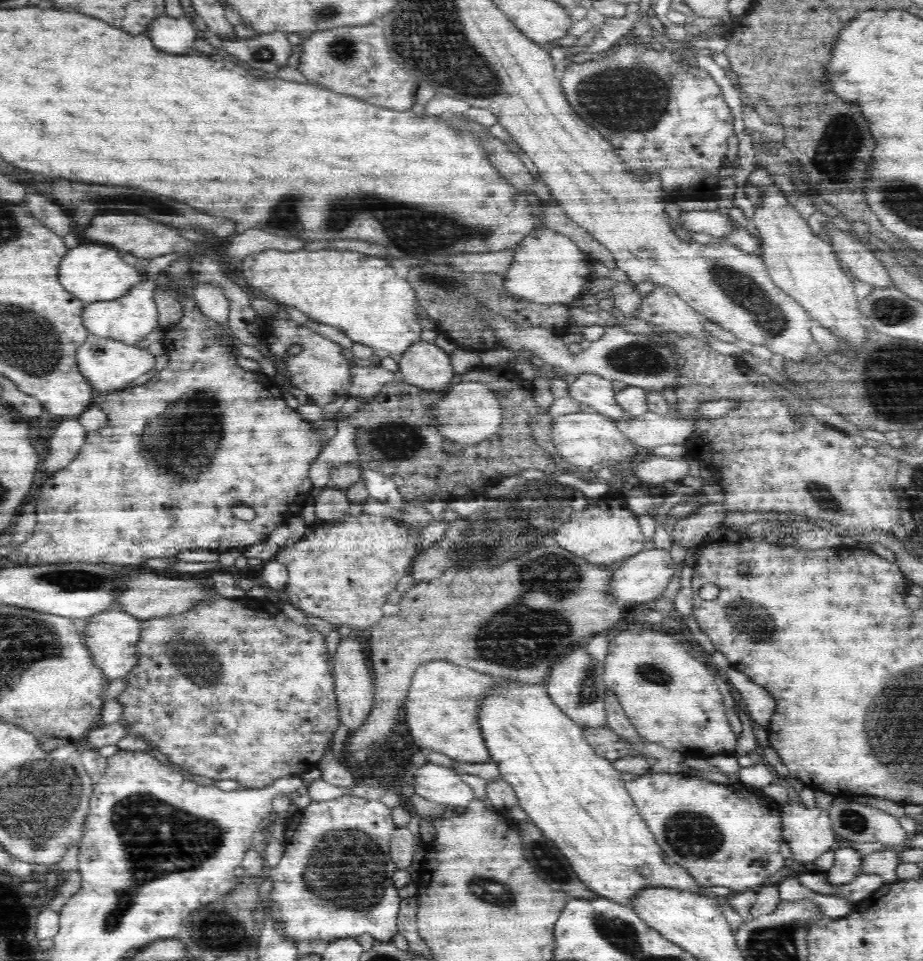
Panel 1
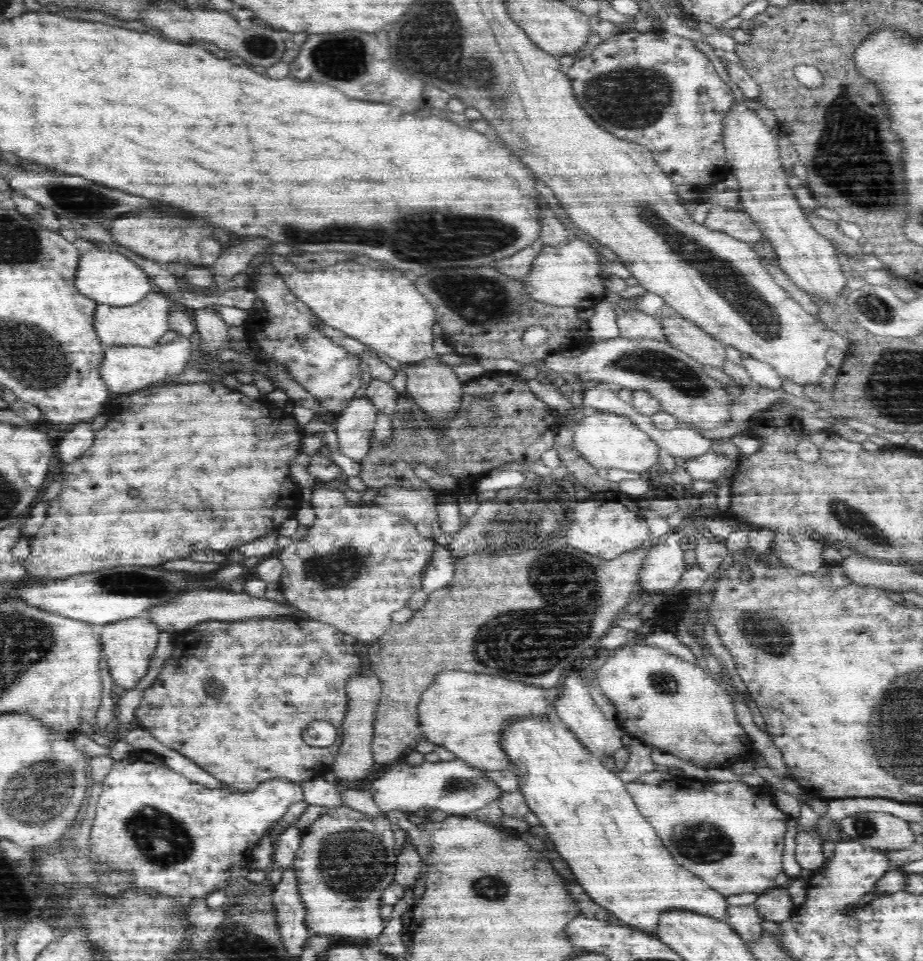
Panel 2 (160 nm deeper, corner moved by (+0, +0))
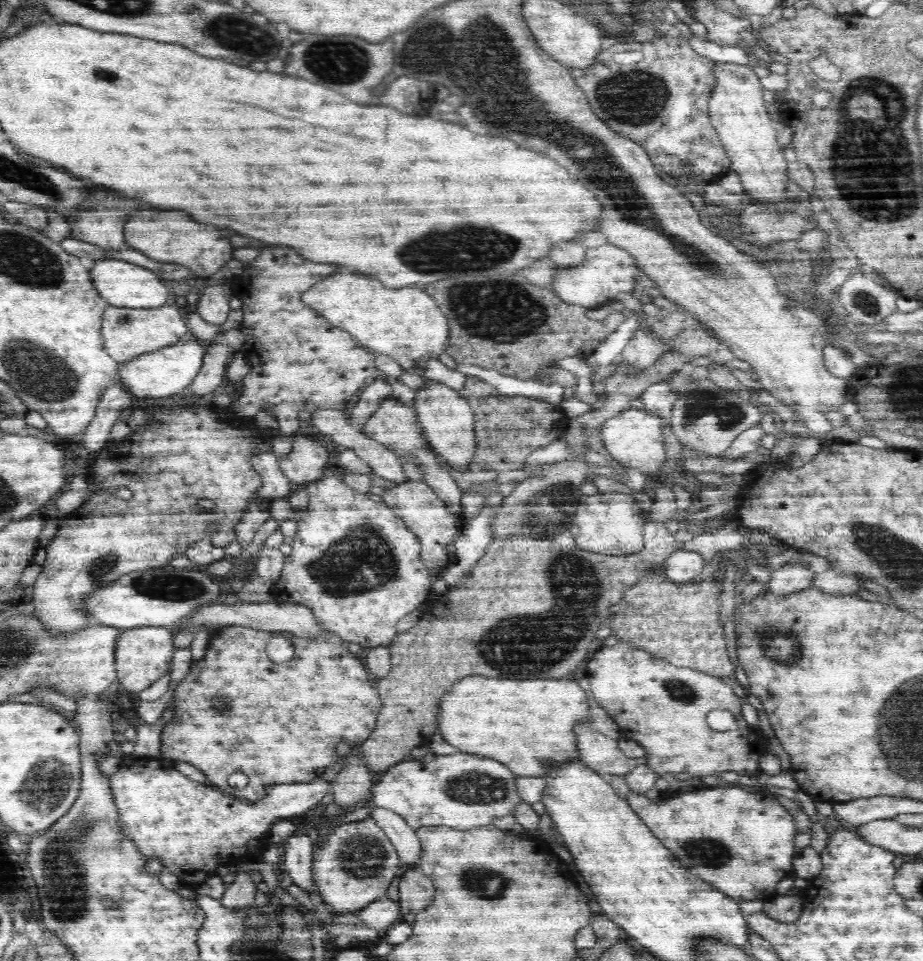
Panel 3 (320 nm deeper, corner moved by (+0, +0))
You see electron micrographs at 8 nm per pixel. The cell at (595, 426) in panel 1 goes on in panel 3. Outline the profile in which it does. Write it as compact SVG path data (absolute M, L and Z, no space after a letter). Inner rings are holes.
M634 407L616 413L608 417L602 424L602 442L610 456L620 462L620 466L628 466L628 469L638 469L645 475L652 476L660 470L666 462L666 443L664 443L664 419L652 412Z

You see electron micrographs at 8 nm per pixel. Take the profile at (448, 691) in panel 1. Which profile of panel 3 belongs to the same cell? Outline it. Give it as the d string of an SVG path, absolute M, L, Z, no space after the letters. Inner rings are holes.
M464 677L440 697L433 716L443 738L468 755L506 764L516 776L538 776L534 756L578 756L570 720L590 712L588 696L574 680L502 680Z

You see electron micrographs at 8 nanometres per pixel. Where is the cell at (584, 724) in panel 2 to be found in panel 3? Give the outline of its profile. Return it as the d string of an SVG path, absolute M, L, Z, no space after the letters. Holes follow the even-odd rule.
M580 730L578 734L578 748L581 759L589 768L596 769L607 776L625 777L632 768L646 764L645 756L628 758L618 744L596 730Z

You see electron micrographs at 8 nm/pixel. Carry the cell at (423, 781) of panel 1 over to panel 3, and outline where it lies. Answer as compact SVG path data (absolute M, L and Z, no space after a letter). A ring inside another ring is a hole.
M460 750L451 755L437 755L431 762L422 763L418 759L399 762L386 770L373 785L372 791L372 804L396 812L413 829L434 825L458 829L475 828L476 825L490 826L494 820L512 815L523 804L516 789L516 775L512 771L494 759L479 758L478 755L468 755Z

